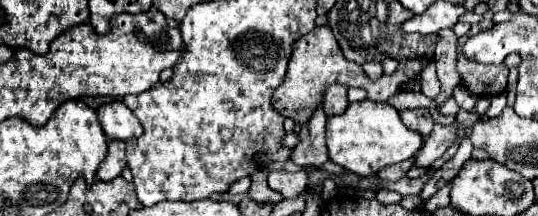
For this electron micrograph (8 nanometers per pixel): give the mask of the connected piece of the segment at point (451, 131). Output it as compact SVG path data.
M435 126L433 132L427 136L423 148L415 156L415 164L413 166L417 166L417 168L431 168L431 164L439 156L443 156L443 152L449 146L453 146L455 142L459 142L457 126Z

